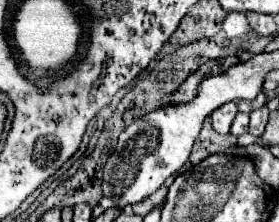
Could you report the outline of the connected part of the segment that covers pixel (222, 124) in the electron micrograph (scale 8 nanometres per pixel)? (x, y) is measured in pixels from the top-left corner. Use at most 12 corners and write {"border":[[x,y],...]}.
{"border":[[236,103],[222,105],[210,119],[212,129],[230,133]]}

